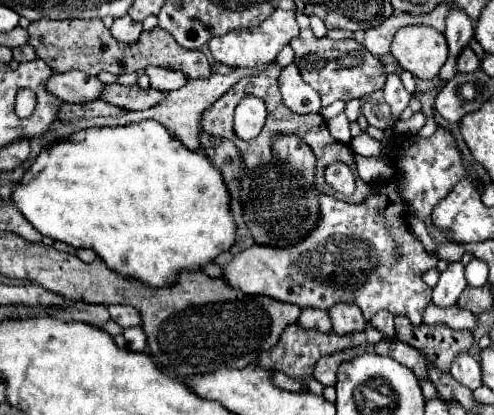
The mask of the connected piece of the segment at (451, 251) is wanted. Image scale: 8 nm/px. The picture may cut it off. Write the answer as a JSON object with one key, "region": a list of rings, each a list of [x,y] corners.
{"region":[[[447,243],[447,245],[439,245],[439,255],[441,255],[441,259],[447,259],[447,261],[457,261],[455,257],[461,257],[461,255],[463,255],[463,249],[459,249],[457,245]]]}

